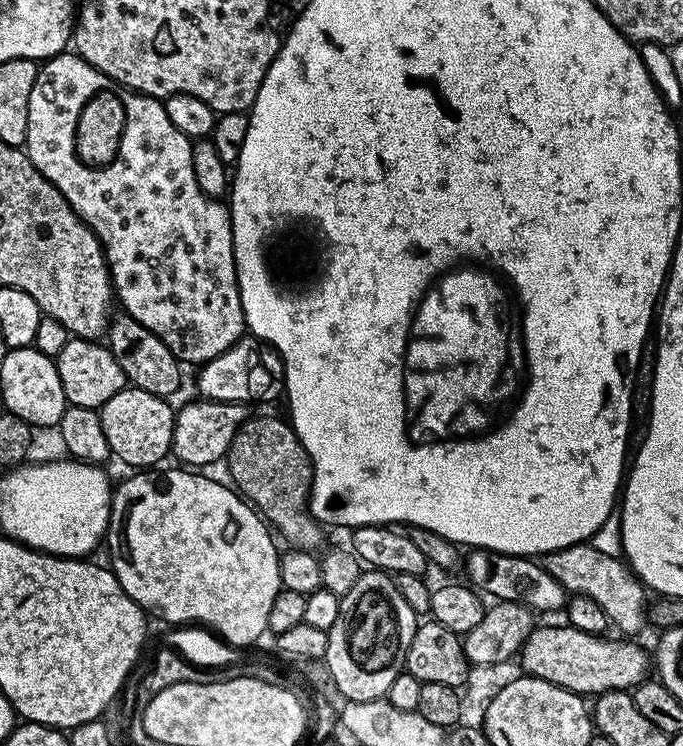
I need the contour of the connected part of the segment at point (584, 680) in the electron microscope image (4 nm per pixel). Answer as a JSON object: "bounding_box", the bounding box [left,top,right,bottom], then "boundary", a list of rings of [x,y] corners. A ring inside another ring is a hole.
{"bounding_box":[518,626,649,698],"boundary":[[[536,626],[528,633],[518,653],[518,661],[527,675],[537,676],[585,698],[596,698],[603,692],[635,689],[649,675],[649,653],[647,656],[631,639],[607,640],[609,637],[604,634],[563,627]]]}

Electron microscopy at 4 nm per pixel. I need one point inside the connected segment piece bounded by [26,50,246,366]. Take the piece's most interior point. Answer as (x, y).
(122, 165)

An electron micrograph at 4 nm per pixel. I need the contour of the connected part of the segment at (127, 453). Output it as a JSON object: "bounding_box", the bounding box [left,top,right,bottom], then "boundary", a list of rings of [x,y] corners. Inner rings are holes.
{"bounding_box":[98,386,176,470],"boundary":[[[133,386],[118,390],[118,394],[110,398],[110,402],[98,409],[112,456],[129,464],[129,469],[132,470],[148,470],[159,465],[156,463],[172,451],[176,414],[173,405],[168,404],[170,403],[165,397],[155,396]]]}

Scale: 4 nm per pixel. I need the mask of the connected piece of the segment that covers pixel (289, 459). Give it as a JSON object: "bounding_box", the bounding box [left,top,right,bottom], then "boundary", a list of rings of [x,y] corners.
{"bounding_box":[227,415,325,552],"boundary":[[[253,415],[234,434],[234,442],[228,447],[227,464],[235,491],[251,503],[278,536],[280,531],[279,539],[284,539],[285,545],[300,548],[303,552],[319,549],[325,529],[310,511],[312,460],[287,419]]]}

